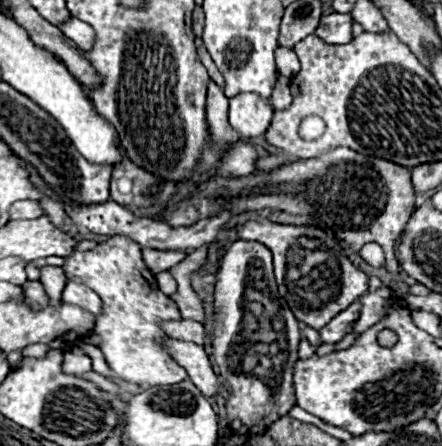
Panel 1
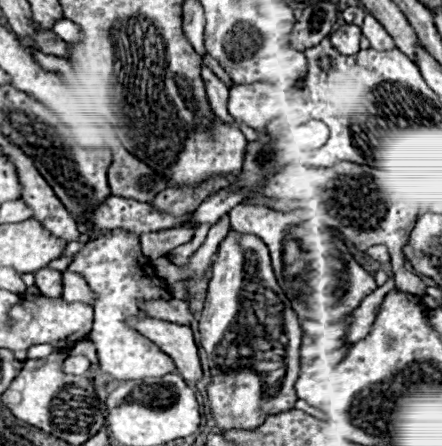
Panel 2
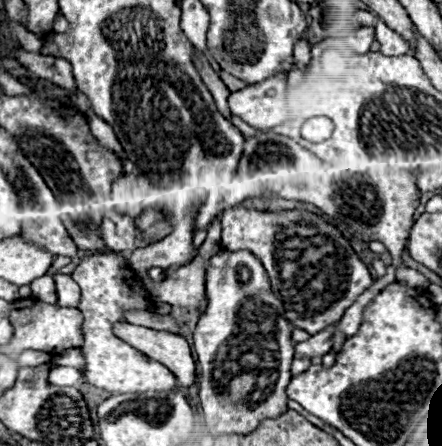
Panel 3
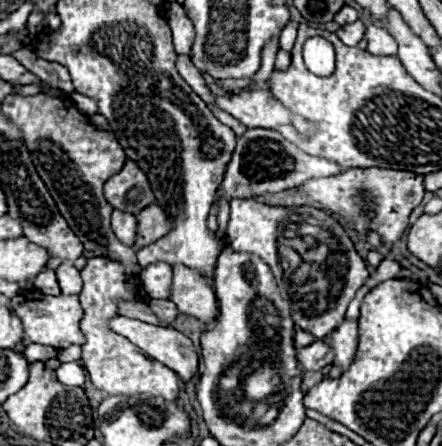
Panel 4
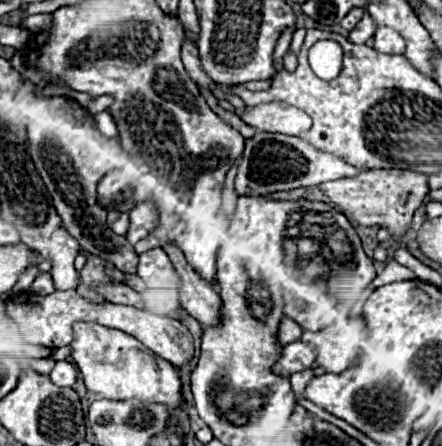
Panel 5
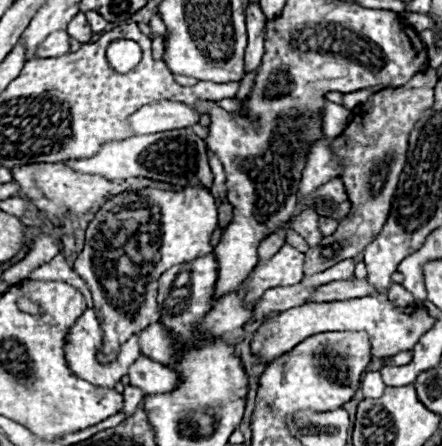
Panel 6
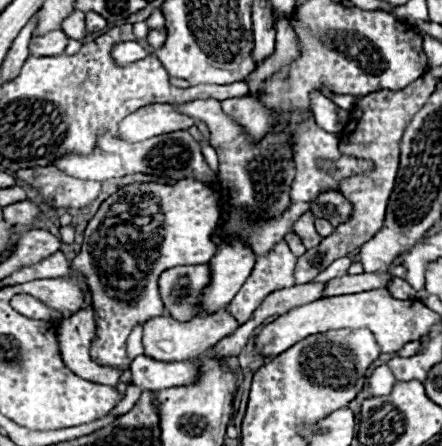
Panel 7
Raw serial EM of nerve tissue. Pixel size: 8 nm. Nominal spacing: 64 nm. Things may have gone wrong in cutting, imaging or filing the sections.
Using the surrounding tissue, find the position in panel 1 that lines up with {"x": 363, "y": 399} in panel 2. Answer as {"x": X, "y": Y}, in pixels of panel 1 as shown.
{"x": 364, "y": 392}

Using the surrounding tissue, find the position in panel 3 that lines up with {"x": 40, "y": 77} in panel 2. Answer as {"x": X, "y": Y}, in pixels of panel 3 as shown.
{"x": 43, "y": 82}

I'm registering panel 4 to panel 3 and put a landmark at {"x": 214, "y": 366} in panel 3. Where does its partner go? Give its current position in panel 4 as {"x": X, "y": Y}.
{"x": 220, "y": 370}

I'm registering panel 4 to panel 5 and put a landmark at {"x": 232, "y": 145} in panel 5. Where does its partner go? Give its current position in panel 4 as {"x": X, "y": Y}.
{"x": 223, "y": 139}

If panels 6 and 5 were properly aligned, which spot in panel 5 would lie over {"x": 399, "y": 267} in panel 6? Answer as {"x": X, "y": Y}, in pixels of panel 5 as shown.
{"x": 42, "y": 258}

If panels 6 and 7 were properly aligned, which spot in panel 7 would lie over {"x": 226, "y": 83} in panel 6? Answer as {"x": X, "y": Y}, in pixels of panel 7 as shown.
{"x": 227, "y": 83}

